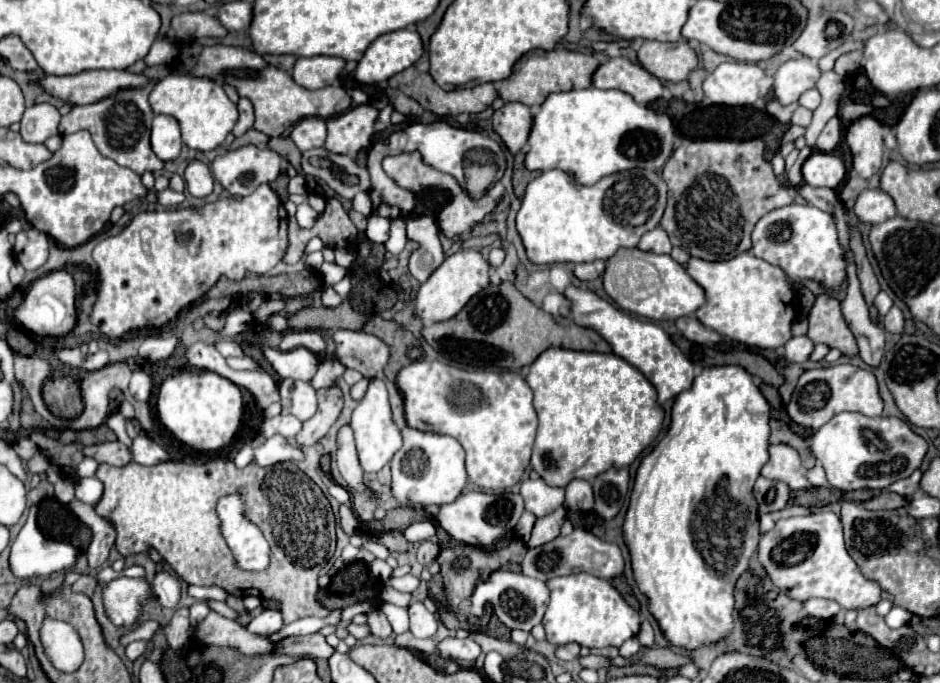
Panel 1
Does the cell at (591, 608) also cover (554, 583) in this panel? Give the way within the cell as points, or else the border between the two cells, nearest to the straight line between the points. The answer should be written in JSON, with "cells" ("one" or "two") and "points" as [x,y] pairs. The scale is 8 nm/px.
{"cells":"one","points":[[580,617],[568,586]]}

